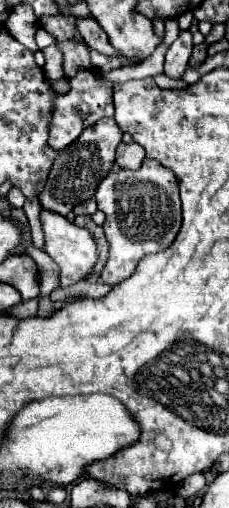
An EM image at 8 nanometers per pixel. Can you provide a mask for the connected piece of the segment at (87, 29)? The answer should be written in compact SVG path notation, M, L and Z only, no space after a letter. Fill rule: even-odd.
M79 18L79 24L77 24L83 40L87 42L87 46L99 54L105 54L105 56L117 56L117 58L123 58L121 52L117 52L115 48L111 48L111 42L107 38L107 34L103 32L103 28L93 20L93 18Z

